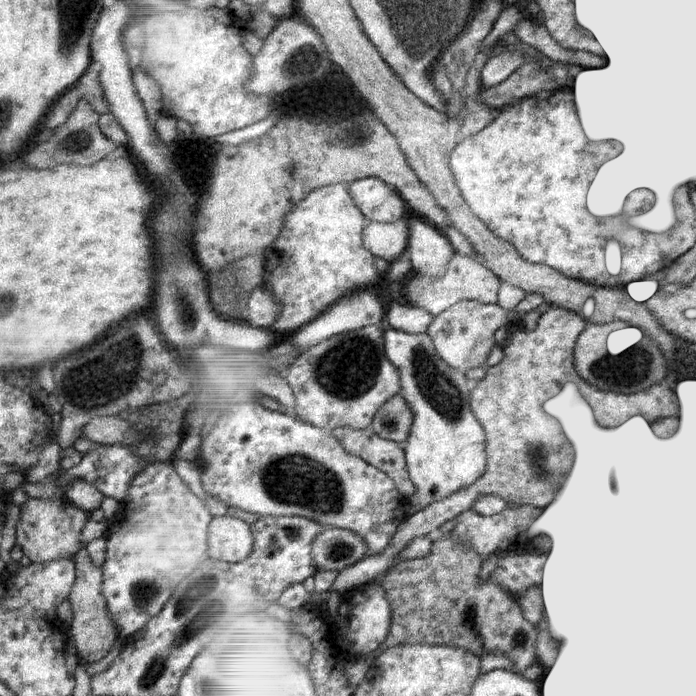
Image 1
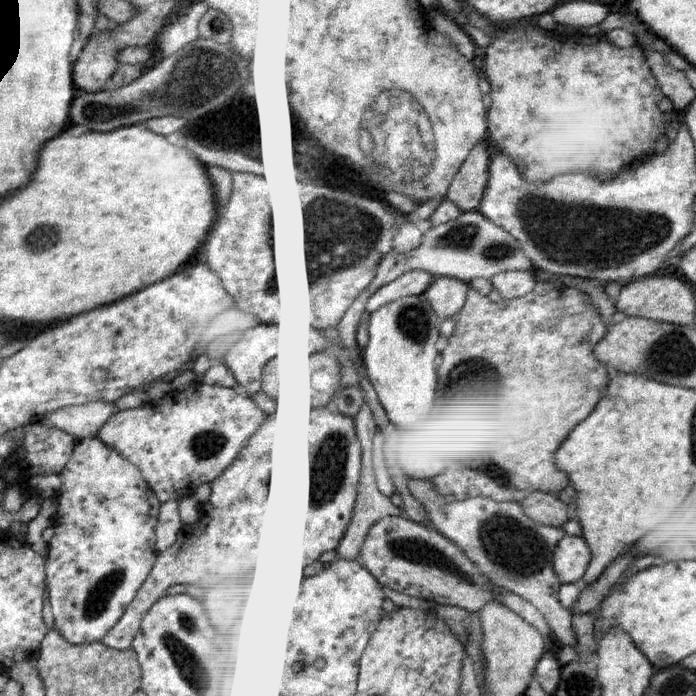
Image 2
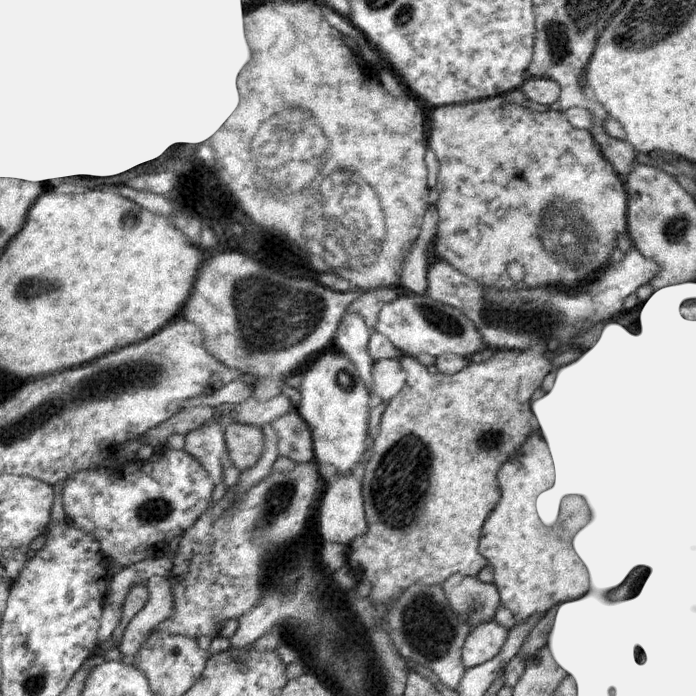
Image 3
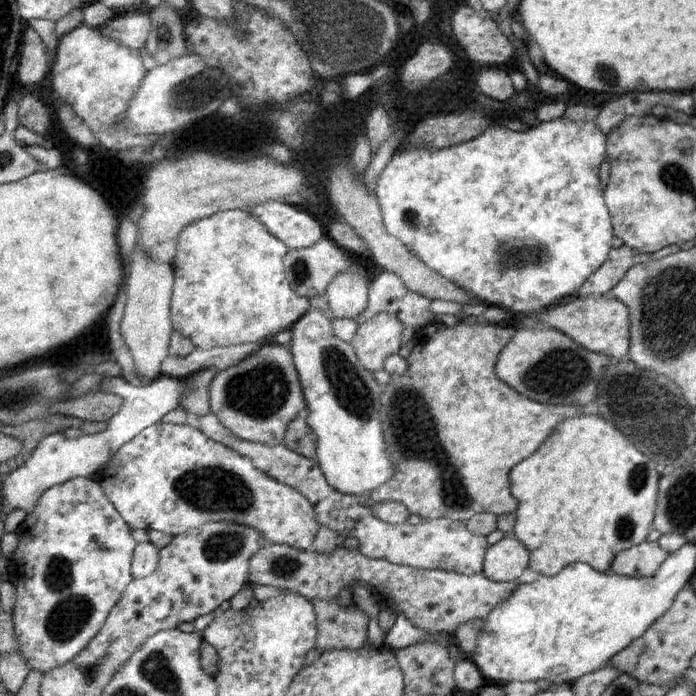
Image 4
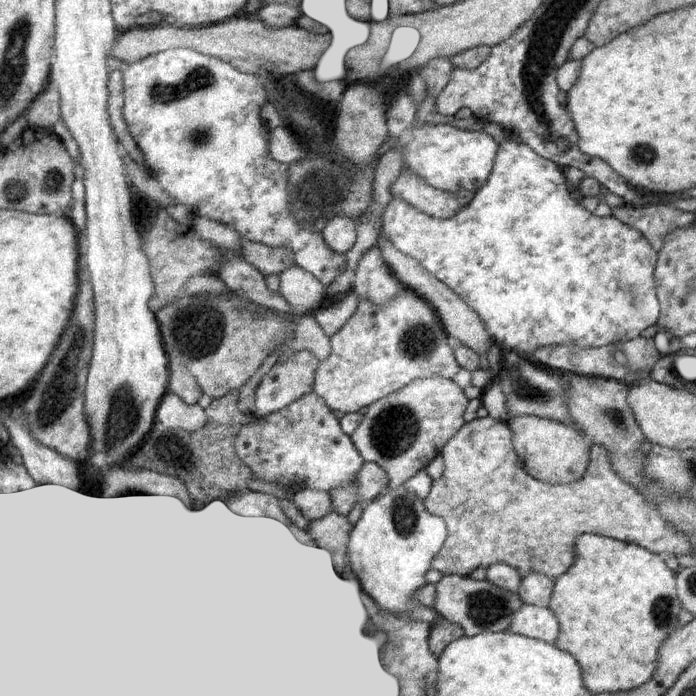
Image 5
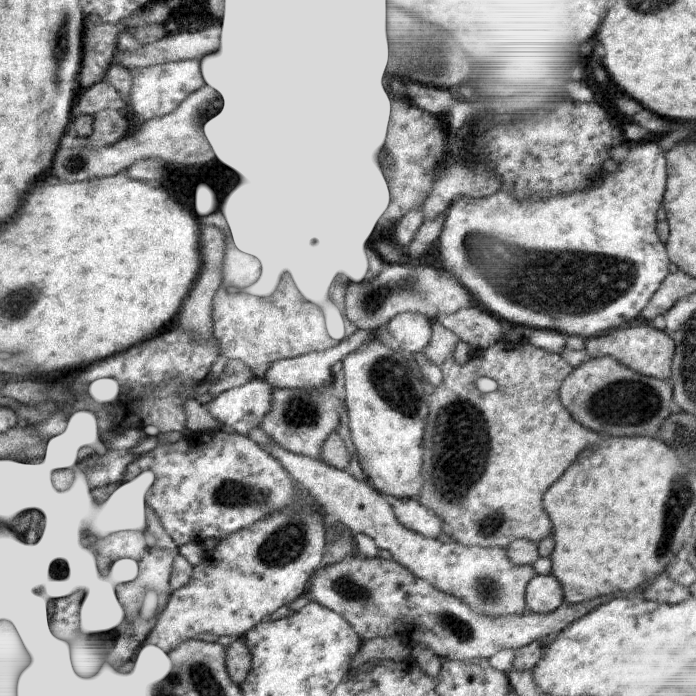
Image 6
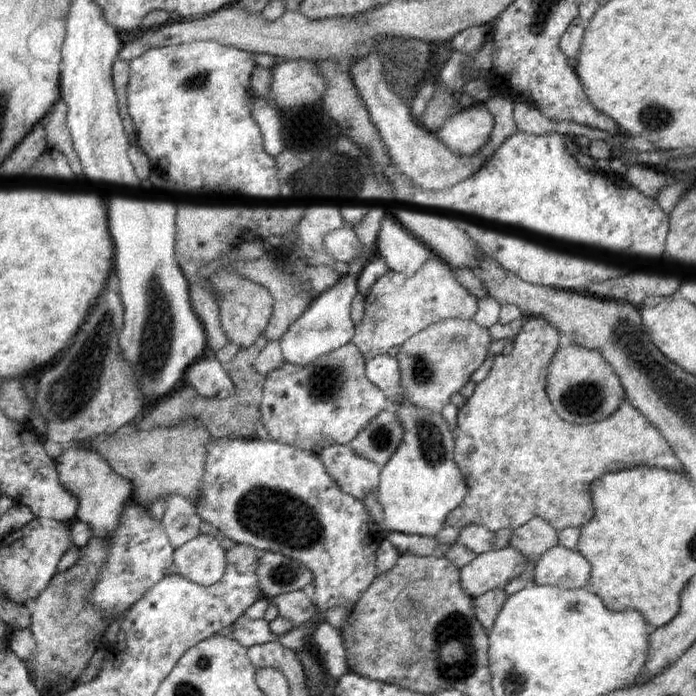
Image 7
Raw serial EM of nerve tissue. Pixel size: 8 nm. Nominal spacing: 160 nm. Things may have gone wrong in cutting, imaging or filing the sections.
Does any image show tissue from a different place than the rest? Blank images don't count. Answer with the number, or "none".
none

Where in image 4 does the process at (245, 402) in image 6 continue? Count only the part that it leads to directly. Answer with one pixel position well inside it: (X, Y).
(58, 459)

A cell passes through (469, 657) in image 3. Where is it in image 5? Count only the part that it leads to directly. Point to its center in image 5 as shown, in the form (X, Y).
(539, 623)

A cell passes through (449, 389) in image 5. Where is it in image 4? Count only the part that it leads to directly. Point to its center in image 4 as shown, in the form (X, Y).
(378, 338)

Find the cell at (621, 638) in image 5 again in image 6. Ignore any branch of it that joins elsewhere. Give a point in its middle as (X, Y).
(619, 517)

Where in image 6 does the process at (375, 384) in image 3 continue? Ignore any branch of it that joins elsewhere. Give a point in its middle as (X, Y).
(412, 332)

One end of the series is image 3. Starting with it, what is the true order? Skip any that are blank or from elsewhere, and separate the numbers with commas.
3, 2, 6, 4, 1, 7, 5

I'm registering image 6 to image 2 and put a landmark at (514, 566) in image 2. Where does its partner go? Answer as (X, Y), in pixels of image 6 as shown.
(482, 612)

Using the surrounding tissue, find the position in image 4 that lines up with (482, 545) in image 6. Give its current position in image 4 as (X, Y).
(436, 522)

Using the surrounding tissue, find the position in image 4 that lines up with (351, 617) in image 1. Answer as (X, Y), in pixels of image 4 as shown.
(273, 634)

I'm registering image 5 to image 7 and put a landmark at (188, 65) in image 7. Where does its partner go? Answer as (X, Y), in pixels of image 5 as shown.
(183, 76)

